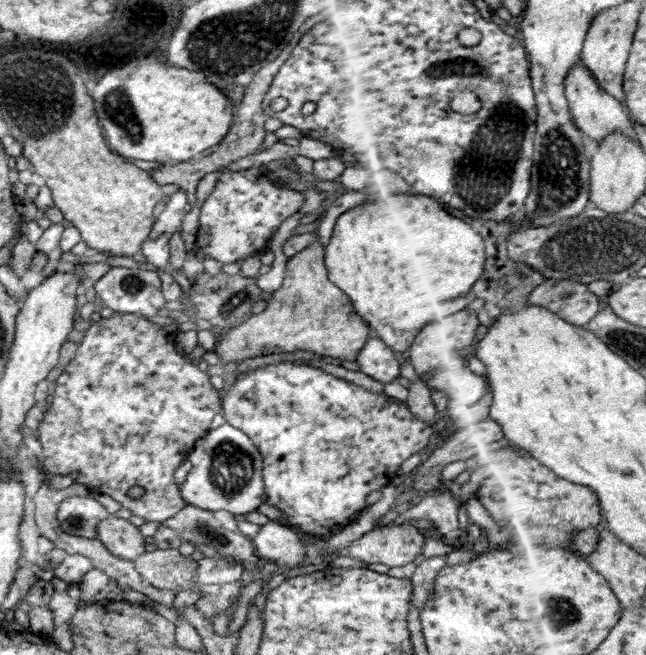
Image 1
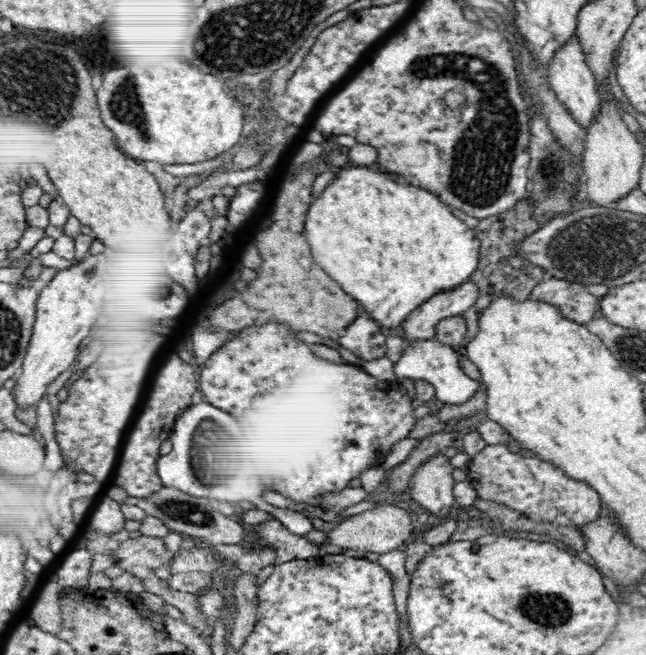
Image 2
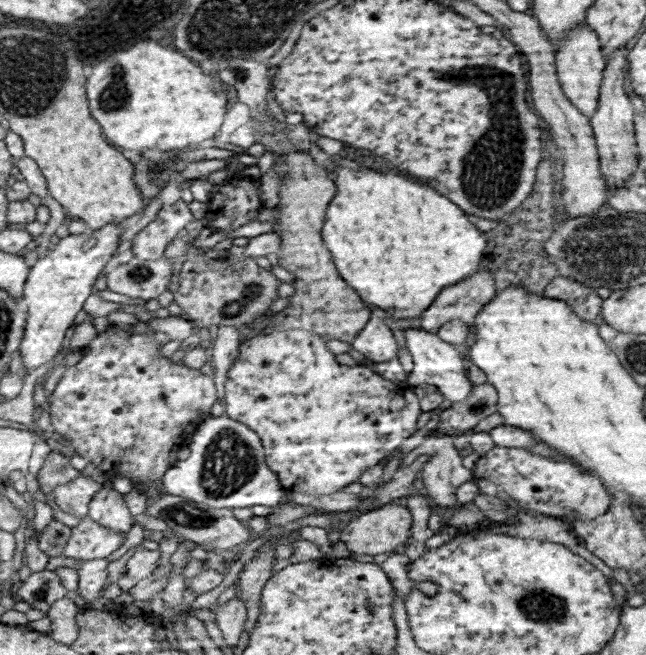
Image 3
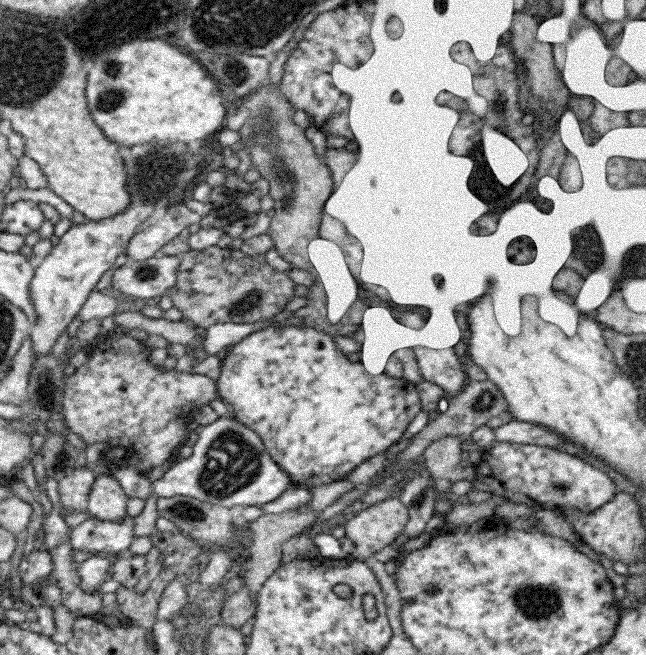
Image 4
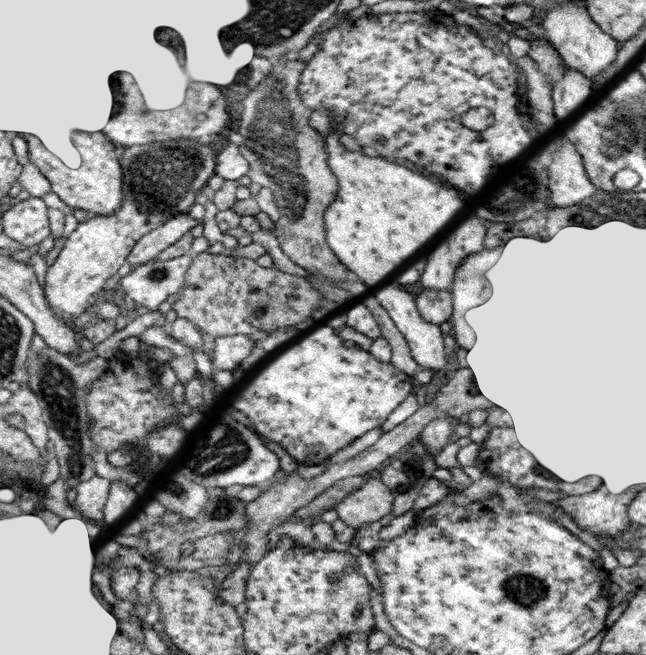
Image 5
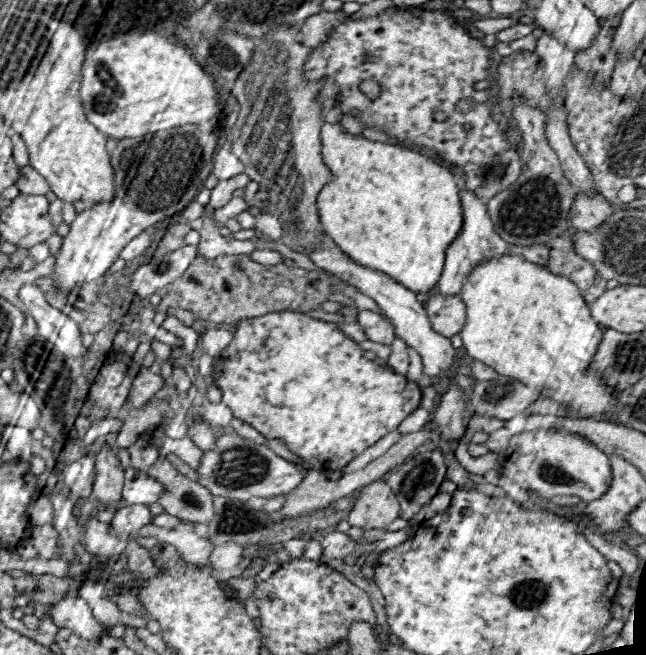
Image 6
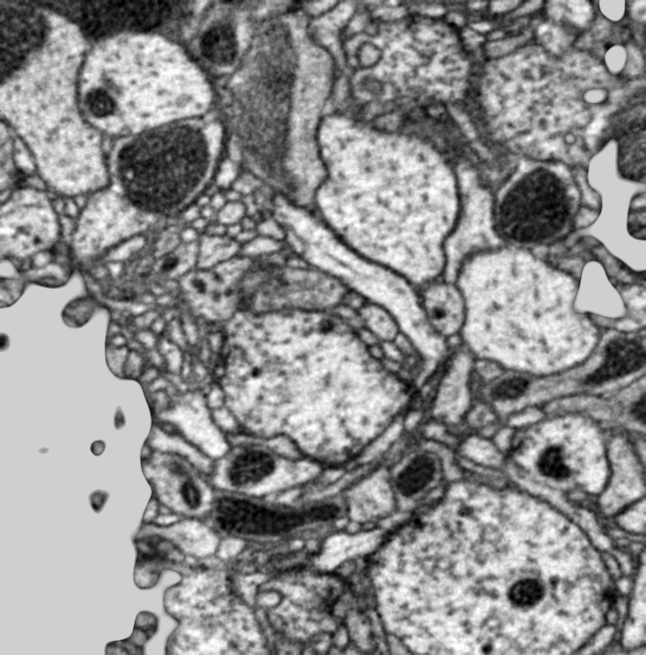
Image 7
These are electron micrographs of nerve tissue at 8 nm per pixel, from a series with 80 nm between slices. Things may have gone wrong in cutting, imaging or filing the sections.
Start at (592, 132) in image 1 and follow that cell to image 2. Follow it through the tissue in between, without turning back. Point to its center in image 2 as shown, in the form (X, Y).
(572, 82)

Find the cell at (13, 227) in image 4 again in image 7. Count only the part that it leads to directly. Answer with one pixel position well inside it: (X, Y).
(26, 224)

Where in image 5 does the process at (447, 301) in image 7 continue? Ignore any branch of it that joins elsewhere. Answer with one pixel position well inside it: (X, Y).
(436, 306)

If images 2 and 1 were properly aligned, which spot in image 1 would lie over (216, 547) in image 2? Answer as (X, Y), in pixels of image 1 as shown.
(226, 559)

